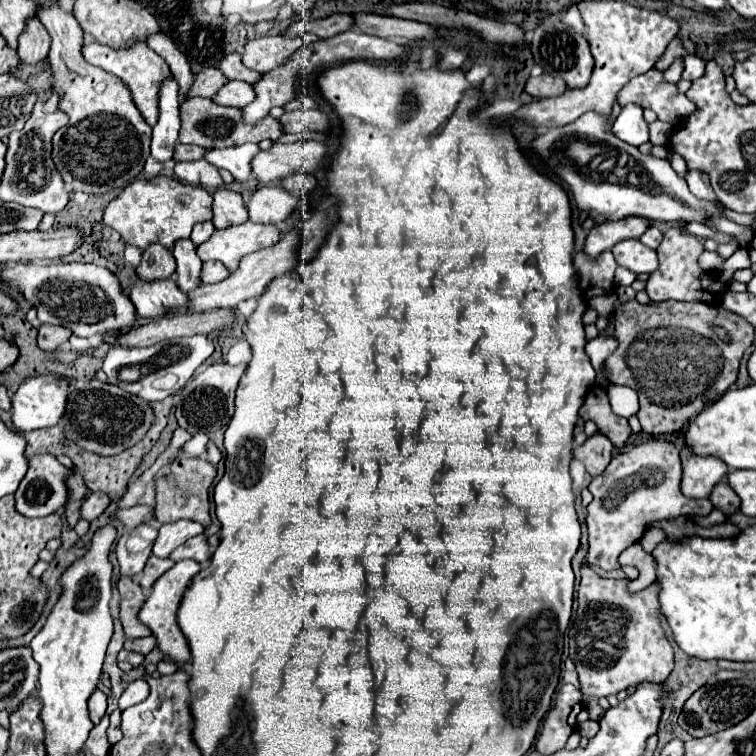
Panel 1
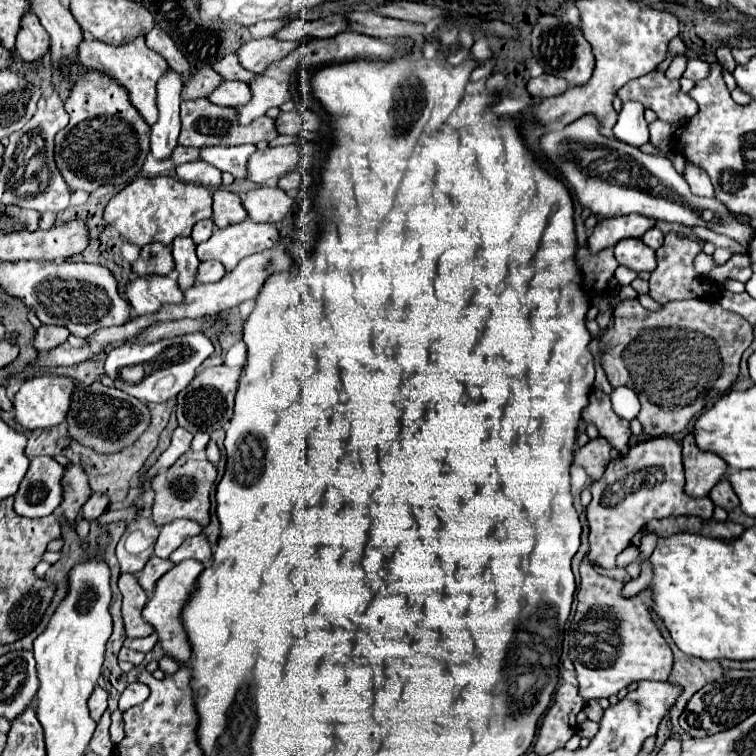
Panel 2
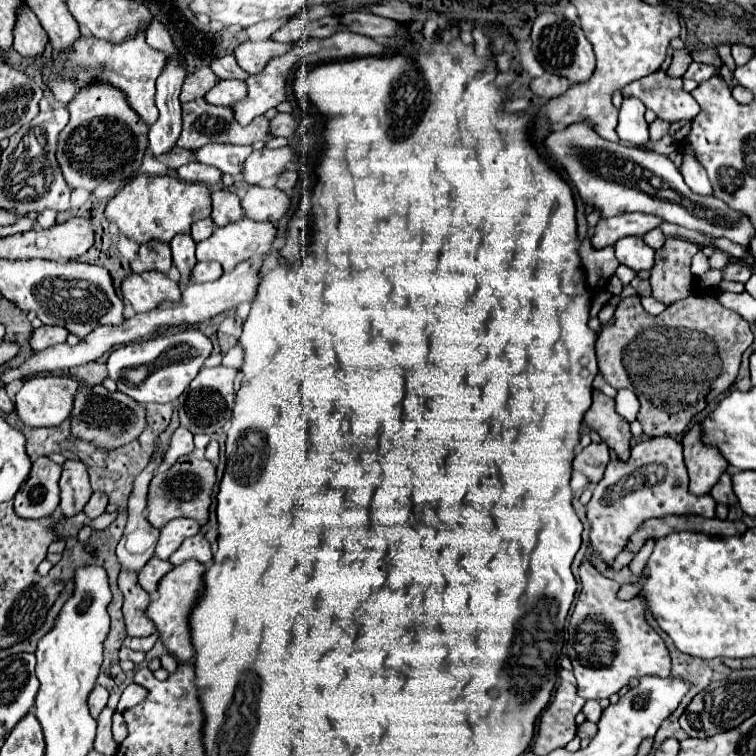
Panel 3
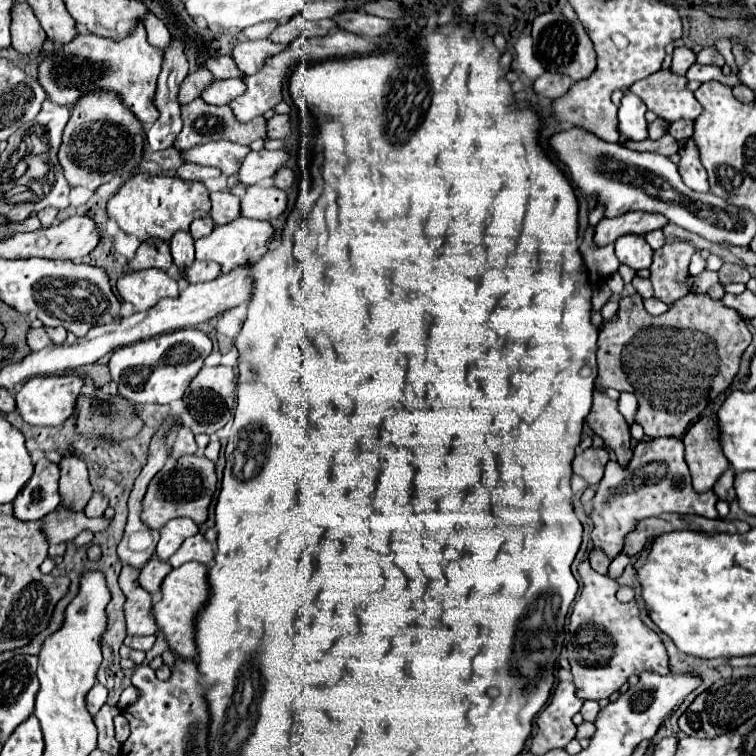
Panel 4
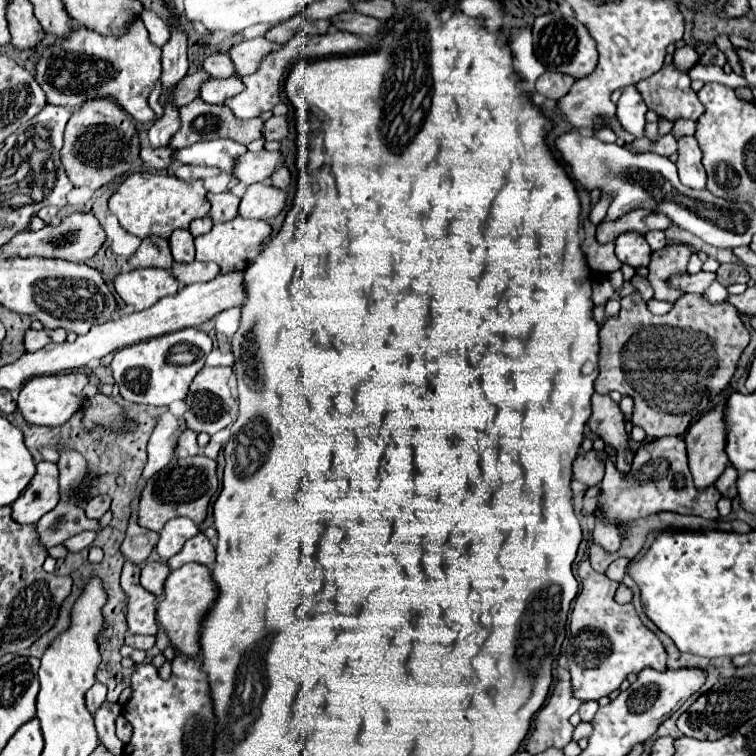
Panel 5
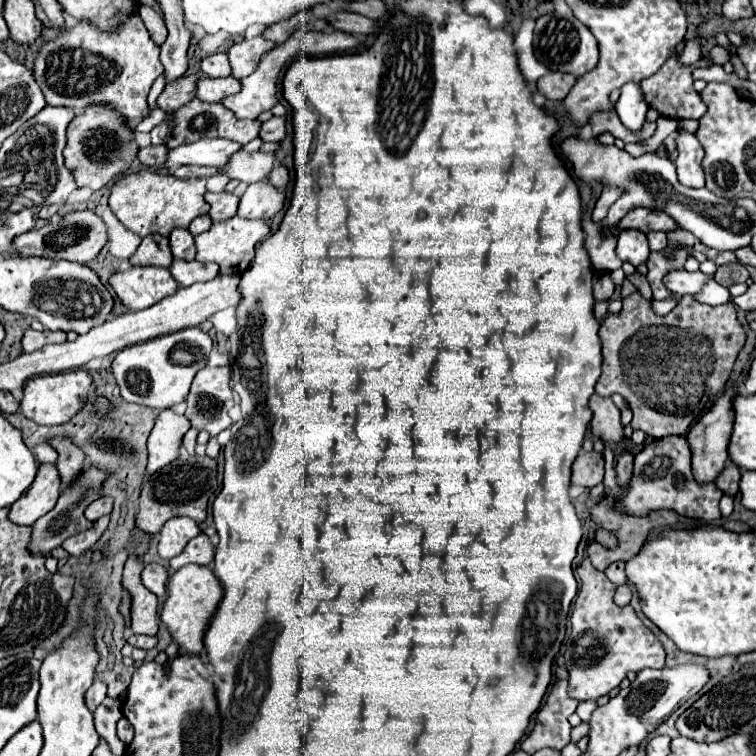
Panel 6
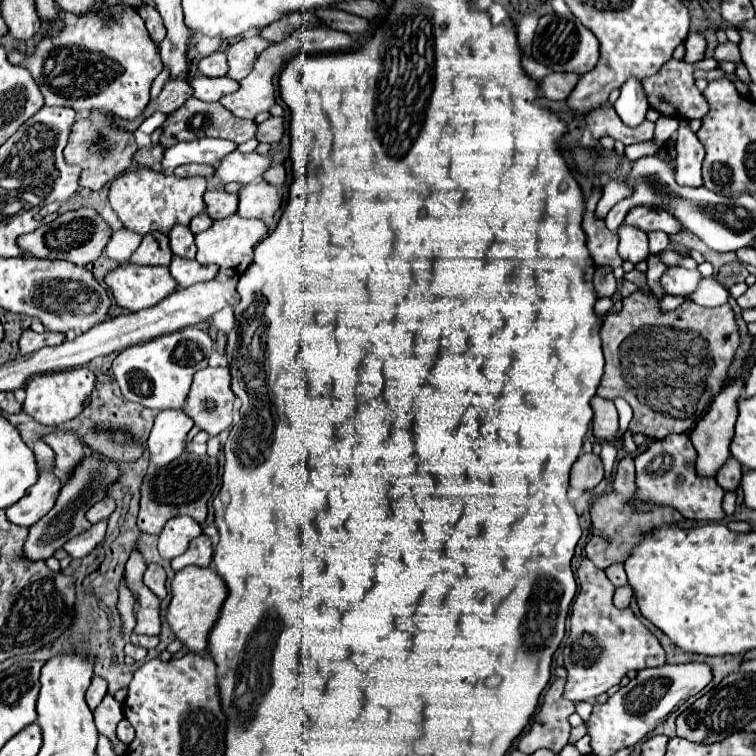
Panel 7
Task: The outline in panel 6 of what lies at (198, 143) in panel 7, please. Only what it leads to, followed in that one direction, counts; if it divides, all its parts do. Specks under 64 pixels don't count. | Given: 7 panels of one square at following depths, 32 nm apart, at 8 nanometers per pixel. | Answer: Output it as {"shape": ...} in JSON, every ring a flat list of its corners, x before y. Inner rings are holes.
{"shape":[[202,138,192,144,184,144,180,148,172,148,166,160,166,168,172,172,178,166,184,164,198,164,198,166,214,166,214,168,224,168,228,164,228,156,234,152,242,150,240,144,224,138]]}

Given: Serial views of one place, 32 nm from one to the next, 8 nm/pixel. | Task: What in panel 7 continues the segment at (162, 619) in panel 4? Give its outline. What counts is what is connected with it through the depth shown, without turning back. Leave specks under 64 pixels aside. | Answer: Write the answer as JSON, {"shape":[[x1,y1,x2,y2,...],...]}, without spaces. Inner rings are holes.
{"shape":[[186,566,180,572,176,572,176,576,172,578,172,598,166,610,166,622,170,624,176,640,180,640,188,652,204,652,208,632,218,618,224,598,226,586,212,568]]}

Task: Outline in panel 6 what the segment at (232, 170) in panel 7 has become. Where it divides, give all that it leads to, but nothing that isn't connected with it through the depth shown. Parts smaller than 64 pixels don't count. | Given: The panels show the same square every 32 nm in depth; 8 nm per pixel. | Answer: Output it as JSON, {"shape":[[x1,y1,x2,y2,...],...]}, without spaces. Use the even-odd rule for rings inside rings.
{"shape":[[236,152,224,168,228,178,236,178,244,184,266,180,276,162,274,152]]}

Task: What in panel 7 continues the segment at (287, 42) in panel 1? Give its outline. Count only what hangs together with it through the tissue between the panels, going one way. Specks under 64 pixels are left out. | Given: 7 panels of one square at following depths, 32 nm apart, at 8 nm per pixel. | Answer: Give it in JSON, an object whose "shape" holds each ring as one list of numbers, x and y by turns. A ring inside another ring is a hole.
{"shape":[[254,36,254,38,244,38,244,40,238,40,236,44,232,44,226,54,228,54,228,78,234,78,234,80,242,80,244,76,248,76,248,72,252,70,252,64,256,62,256,56,260,56,260,52,264,48,270,48,272,42,260,38,260,36]]}

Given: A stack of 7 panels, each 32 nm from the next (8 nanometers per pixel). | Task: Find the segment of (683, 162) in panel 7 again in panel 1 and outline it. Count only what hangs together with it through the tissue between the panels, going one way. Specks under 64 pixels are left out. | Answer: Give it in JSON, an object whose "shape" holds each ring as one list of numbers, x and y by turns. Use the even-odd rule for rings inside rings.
{"shape":[[688,170,686,174,686,182,688,182,688,188,690,192,700,198,700,200,716,200,716,194,710,186,710,180,704,172,696,172,696,170]]}

